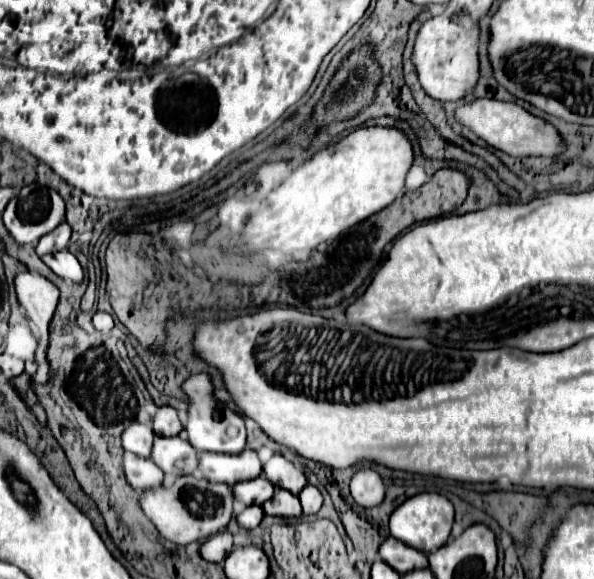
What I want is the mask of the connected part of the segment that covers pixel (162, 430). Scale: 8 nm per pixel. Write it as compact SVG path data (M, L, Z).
M162 406L158 414L154 416L154 432L158 436L178 436L182 432L182 422L178 418L178 412L170 406Z

